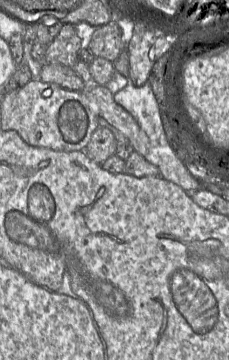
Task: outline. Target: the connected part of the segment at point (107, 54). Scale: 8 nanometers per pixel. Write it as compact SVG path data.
M111 21L106 25L96 27L88 49L95 57L113 62L124 51L121 31L117 23Z

